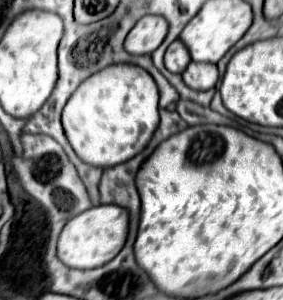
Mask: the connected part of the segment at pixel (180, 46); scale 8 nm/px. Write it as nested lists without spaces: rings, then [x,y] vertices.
[[[176,39],[174,43],[170,43],[170,47],[166,49],[166,55],[164,55],[164,63],[166,63],[168,71],[182,73],[188,67],[190,61],[192,59],[188,55],[188,49],[186,49],[186,45],[180,39]]]

